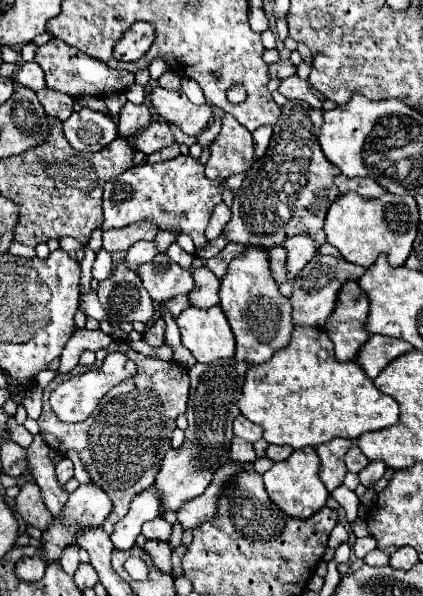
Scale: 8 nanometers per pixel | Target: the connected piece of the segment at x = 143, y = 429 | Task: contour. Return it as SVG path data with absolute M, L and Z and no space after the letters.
M112 342L108 348L98 350L94 368L98 368L104 362L108 352L128 354L138 366L138 376L112 388L112 392L100 400L96 412L92 412L90 418L86 418L84 422L68 424L56 418L56 414L50 410L47 398L59 384L72 375L82 373L83 366L77 366L72 373L58 375L43 390L42 414L38 418L38 426L44 442L56 452L66 454L68 450L76 450L80 462L90 474L90 480L110 496L112 512L104 520L102 530L112 534L114 524L128 514L132 502L130 498L150 488L152 480L156 480L156 472L160 470L160 460L164 458L164 452L170 450L168 440L172 430L176 428L174 420L178 414L186 412L188 372L176 362L164 362L138 354L126 342Z

